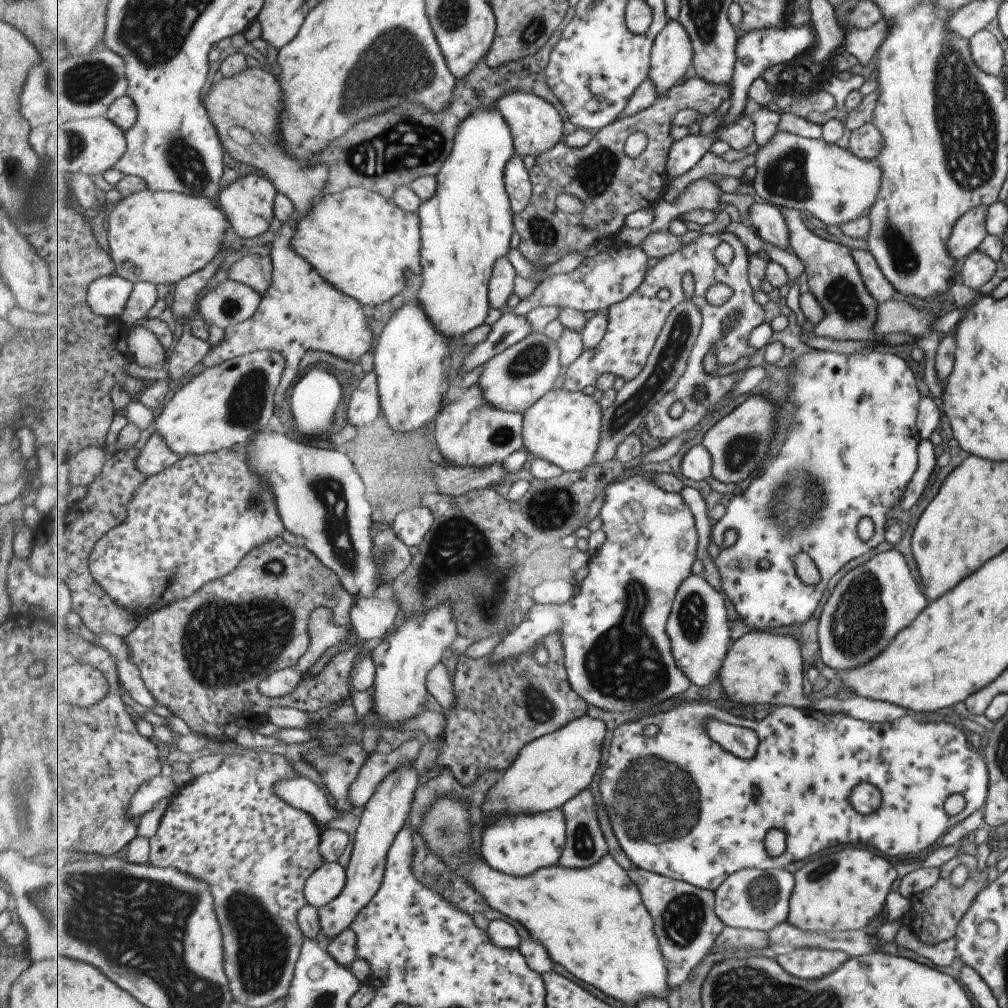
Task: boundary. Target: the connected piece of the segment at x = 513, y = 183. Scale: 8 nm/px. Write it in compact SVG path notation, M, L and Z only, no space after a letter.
M516 155L506 168L506 190L510 194L511 205L514 214L524 212L531 204L533 198L533 182L531 182L530 170L525 168L523 156Z

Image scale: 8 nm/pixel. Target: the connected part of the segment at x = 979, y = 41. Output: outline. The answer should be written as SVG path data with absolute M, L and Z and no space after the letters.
M979 30L968 40L969 53L977 68L981 68L985 74L1000 74L1004 66L1003 54L999 42L995 36L987 30Z

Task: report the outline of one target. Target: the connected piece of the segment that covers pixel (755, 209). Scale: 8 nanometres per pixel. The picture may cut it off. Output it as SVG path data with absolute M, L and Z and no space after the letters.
M754 203L749 211L750 224L754 230L768 243L785 251L789 248L789 228L784 214L771 204Z

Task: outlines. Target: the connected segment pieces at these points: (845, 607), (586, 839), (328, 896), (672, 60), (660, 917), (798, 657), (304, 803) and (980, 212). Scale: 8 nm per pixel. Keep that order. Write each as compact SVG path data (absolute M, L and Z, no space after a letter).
M891 548L843 575L825 602L816 627L824 666L845 672L871 662L879 656L881 648L925 608L927 600L910 574L903 556Z
M583 790L575 799L569 800L564 808L565 820L567 822L567 843L563 855L559 860L559 866L563 868L589 868L601 862L610 853L609 844L603 836L603 830L599 826L597 816L597 802L591 790Z
M324 862L305 882L307 904L318 910L328 906L346 888L346 881L346 869L341 864Z
M670 20L670 24L655 40L651 81L657 86L659 96L665 96L677 82L681 82L695 59L695 50L687 30L680 20Z
M638 867L631 868L628 873L638 885L651 916L655 918L655 934L659 936L661 952L669 966L669 984L678 990L699 967L726 928L716 912L716 892Z
M754 629L743 635L731 646L723 664L721 685L728 697L737 704L771 704L810 709L811 700L805 693L806 657L801 642L789 634L772 634Z
M295 776L295 778L285 778L275 784L275 792L294 808L307 812L318 822L331 822L337 816L341 818L343 814L335 804L329 802L329 798L323 794L323 790L313 782Z
M985 207L971 208L965 212L951 228L949 238L945 242L947 254L958 260L968 256L972 251L977 251L981 240L985 238Z

